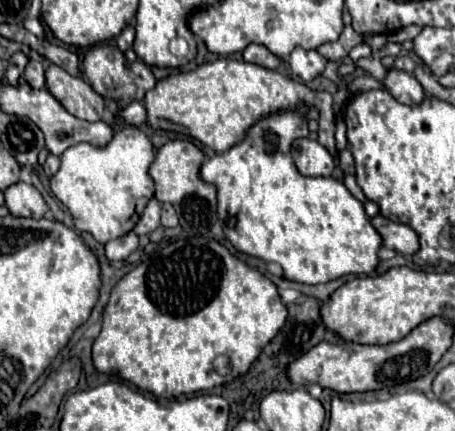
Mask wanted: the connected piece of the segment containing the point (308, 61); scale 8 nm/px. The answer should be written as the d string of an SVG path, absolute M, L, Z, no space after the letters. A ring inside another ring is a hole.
M295 48L289 56L289 68L295 76L299 76L303 82L313 80L319 76L325 68L327 60L319 56L317 50L305 50L305 48Z

